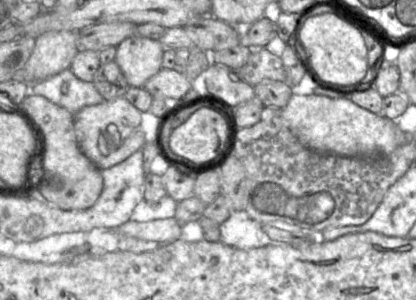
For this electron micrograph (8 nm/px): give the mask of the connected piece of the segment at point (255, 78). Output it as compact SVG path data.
M265 48L251 49L247 62L238 69L231 69L234 75L255 86L262 81L286 81L286 70L279 56Z

